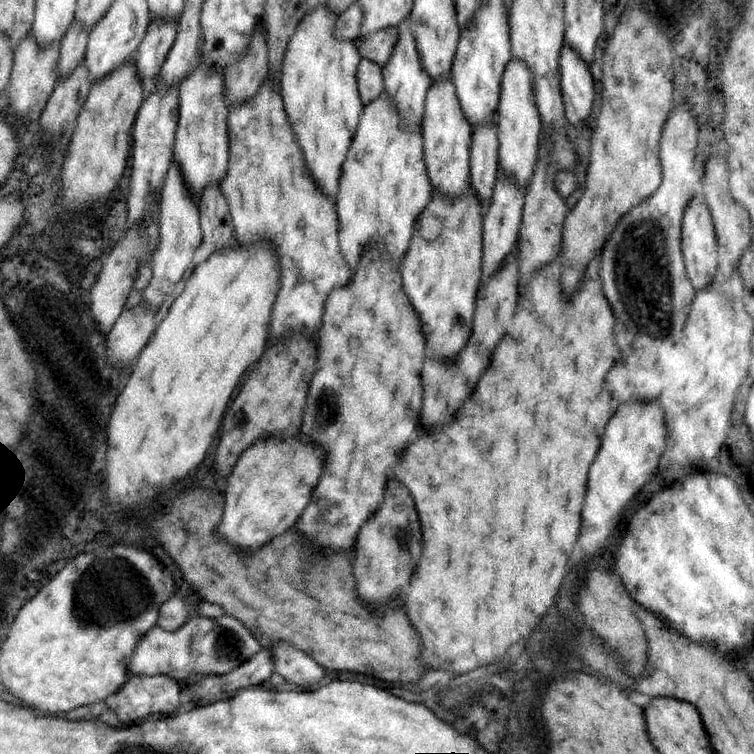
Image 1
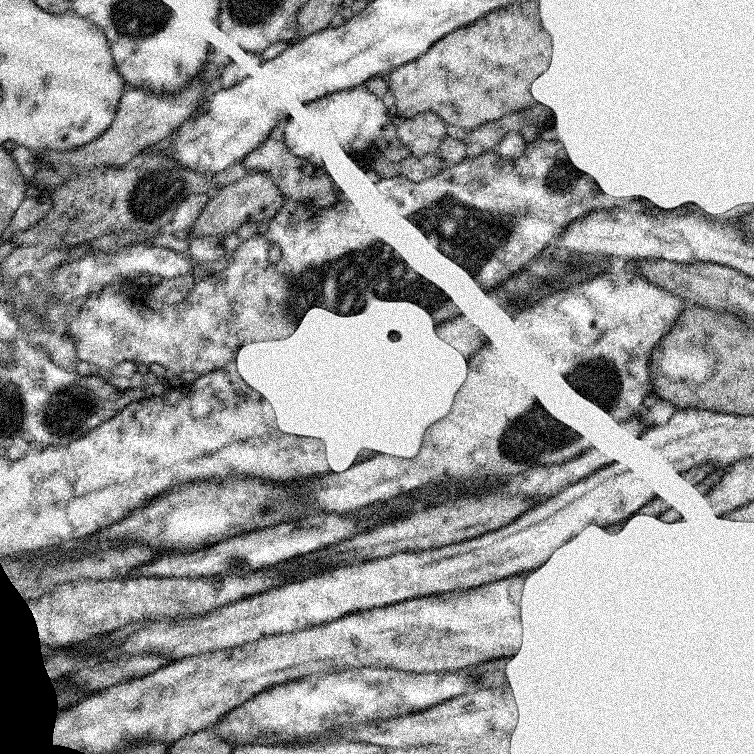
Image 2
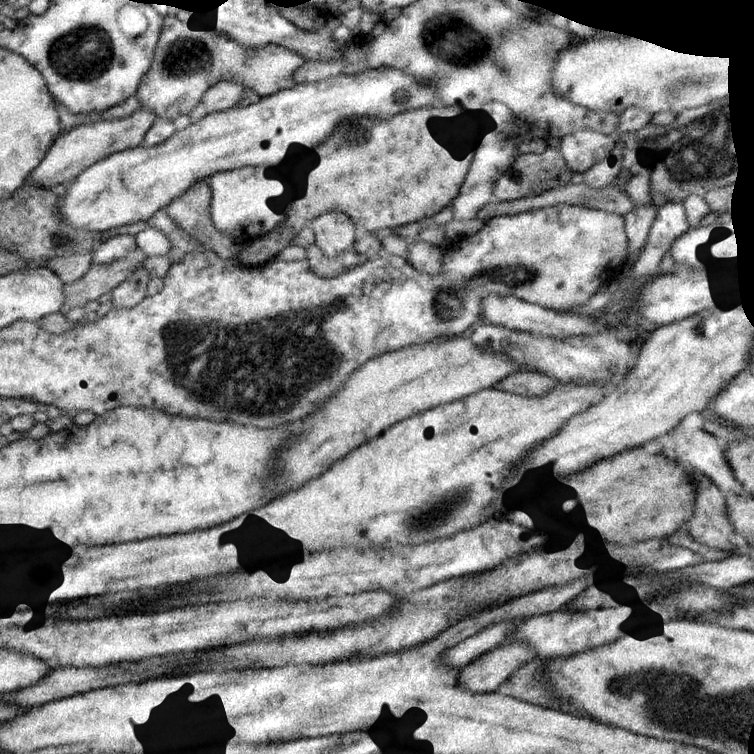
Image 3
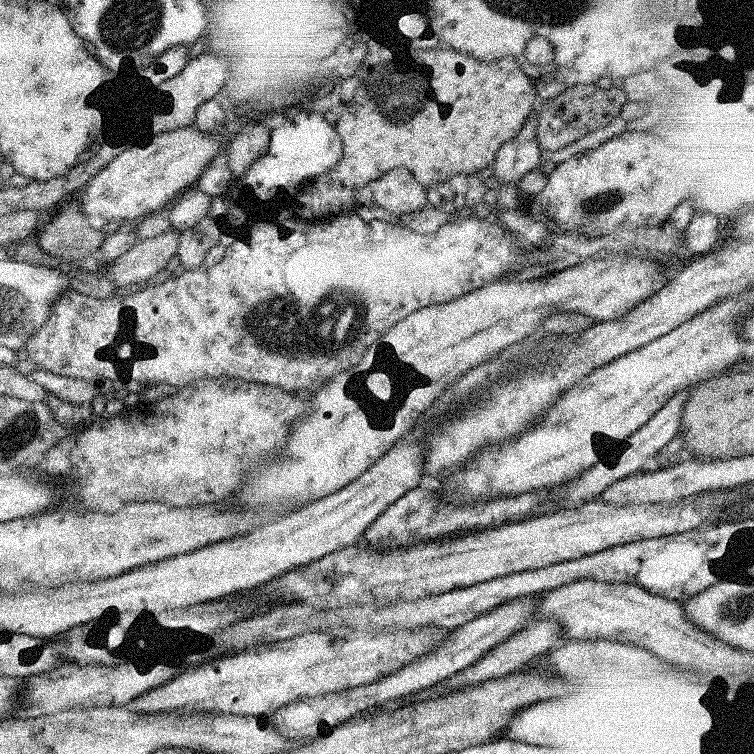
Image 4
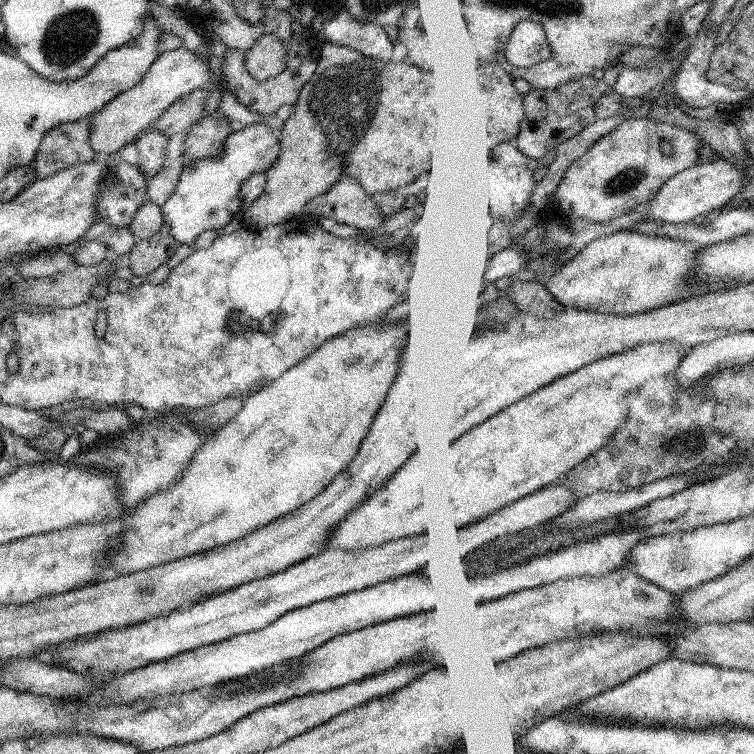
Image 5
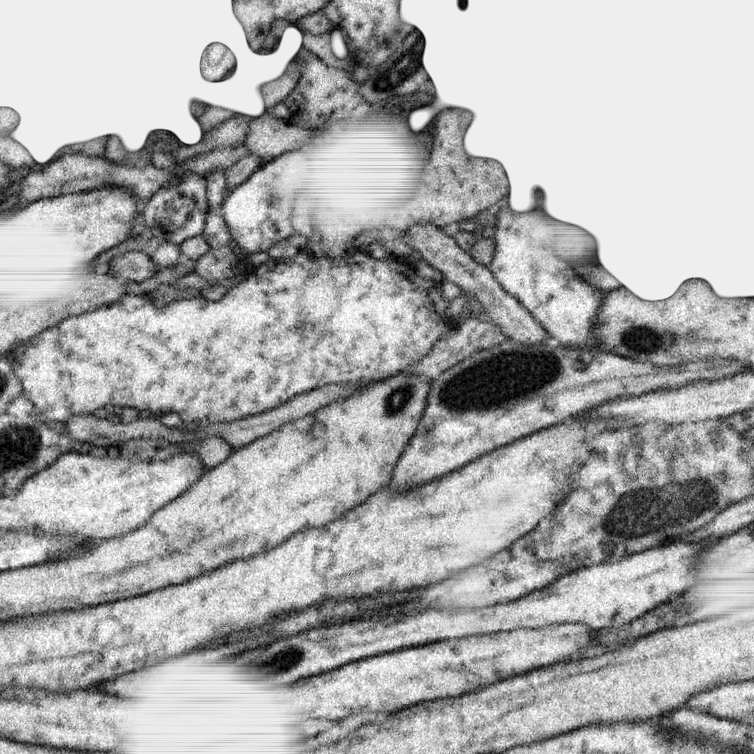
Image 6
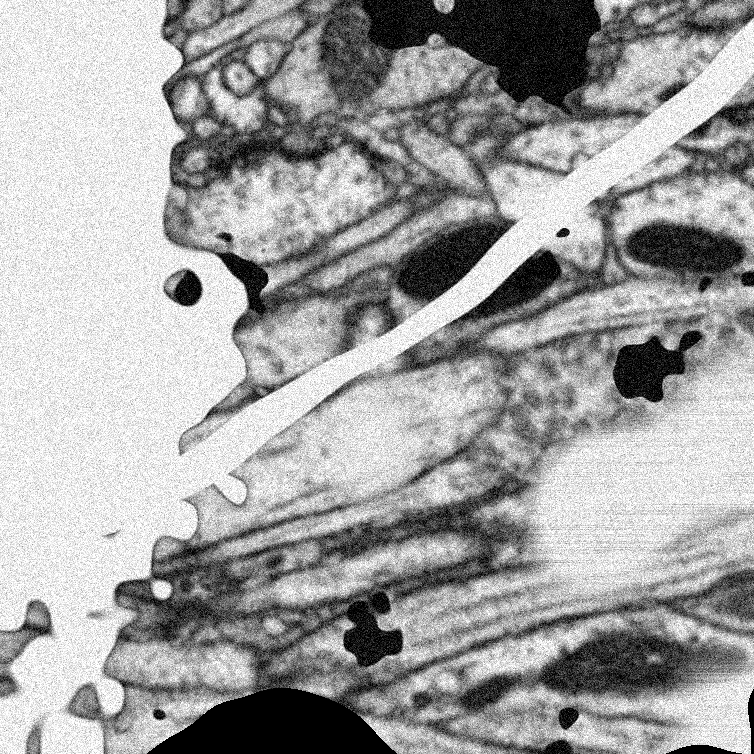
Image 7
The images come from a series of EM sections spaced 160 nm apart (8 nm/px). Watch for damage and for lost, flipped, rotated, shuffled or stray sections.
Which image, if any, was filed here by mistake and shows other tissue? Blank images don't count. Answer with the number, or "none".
1

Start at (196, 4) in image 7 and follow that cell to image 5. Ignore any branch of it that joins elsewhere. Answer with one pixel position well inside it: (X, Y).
(188, 111)

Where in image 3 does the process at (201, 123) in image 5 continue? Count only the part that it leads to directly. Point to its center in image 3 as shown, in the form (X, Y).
(191, 212)

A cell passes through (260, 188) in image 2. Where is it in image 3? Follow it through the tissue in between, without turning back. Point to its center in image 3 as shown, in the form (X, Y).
(103, 279)

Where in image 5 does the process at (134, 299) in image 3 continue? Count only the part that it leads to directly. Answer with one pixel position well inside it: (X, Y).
(147, 255)

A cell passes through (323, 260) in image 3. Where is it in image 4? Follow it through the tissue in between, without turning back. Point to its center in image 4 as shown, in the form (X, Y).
(428, 220)

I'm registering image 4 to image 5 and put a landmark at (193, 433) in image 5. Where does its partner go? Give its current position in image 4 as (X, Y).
(232, 419)

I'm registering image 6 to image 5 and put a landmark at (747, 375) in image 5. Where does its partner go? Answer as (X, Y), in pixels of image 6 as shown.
(753, 436)

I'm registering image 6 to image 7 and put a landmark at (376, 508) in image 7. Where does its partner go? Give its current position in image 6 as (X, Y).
(397, 610)

